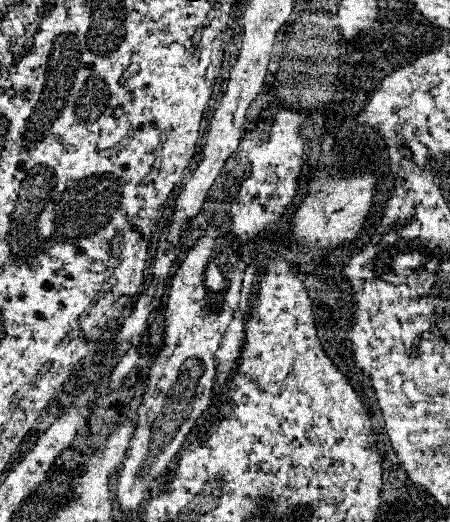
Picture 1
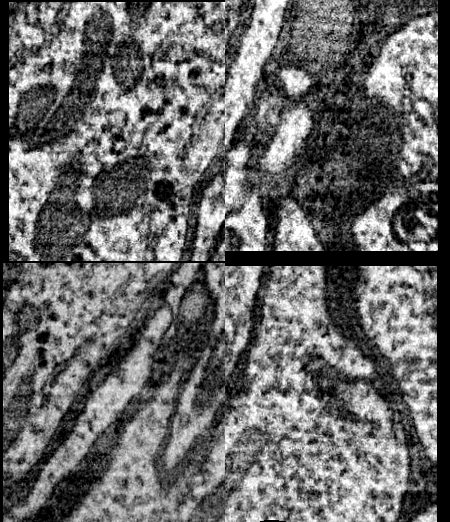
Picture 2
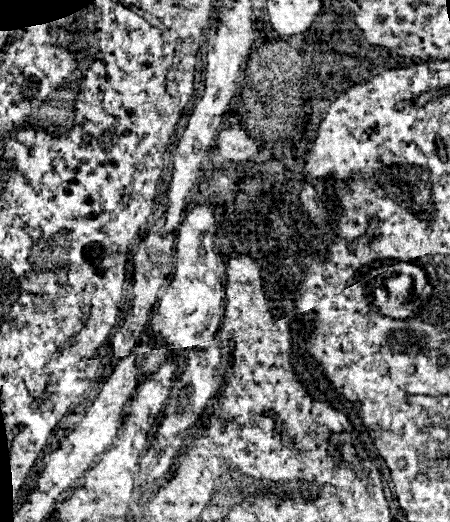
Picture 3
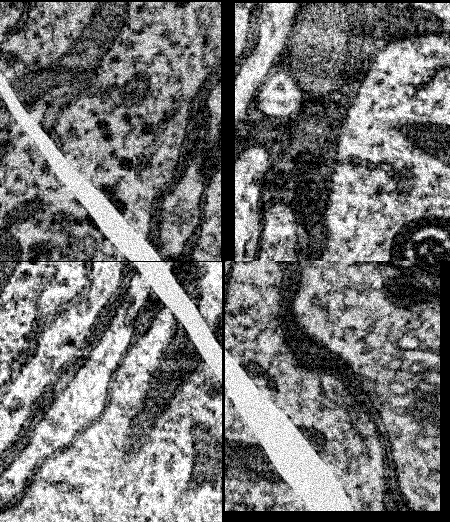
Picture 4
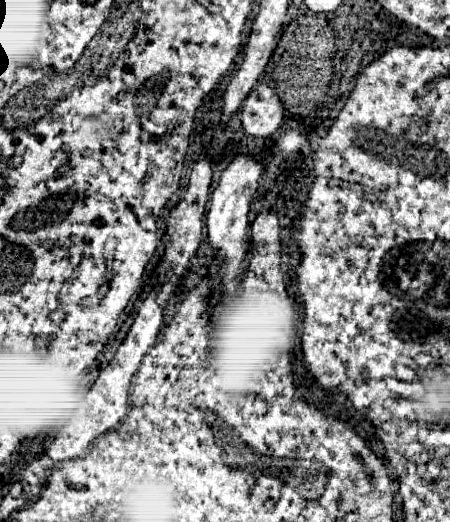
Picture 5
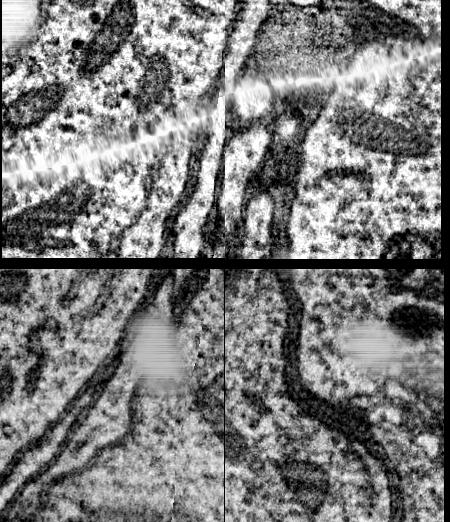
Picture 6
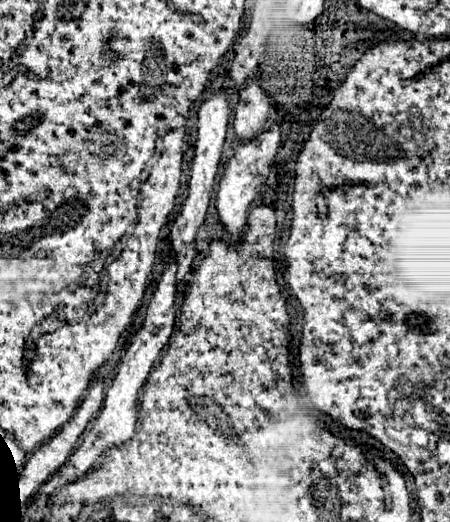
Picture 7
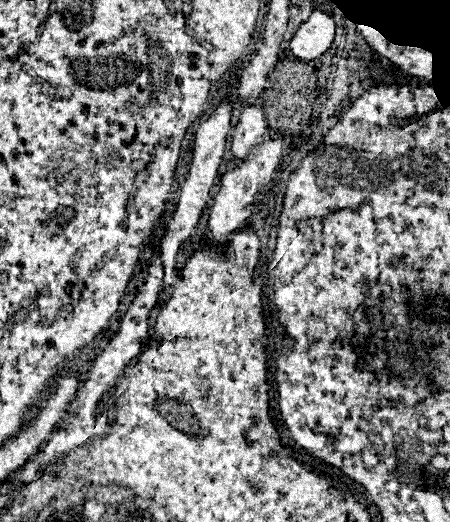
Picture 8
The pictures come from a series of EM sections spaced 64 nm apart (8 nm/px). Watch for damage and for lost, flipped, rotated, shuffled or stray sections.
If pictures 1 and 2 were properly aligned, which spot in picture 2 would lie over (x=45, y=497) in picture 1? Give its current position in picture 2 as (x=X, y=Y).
(x=86, y=476)

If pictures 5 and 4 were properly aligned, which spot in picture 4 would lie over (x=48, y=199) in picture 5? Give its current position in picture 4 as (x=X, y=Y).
(x=27, y=196)

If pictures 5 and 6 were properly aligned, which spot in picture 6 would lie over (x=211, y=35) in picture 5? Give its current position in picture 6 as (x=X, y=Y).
(x=207, y=41)

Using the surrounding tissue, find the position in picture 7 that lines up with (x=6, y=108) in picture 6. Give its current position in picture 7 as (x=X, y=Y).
(x=5, y=123)

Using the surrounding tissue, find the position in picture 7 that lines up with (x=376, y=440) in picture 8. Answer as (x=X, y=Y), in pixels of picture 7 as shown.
(x=401, y=408)

